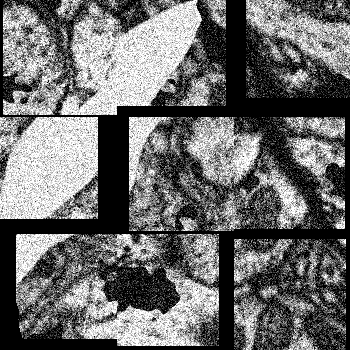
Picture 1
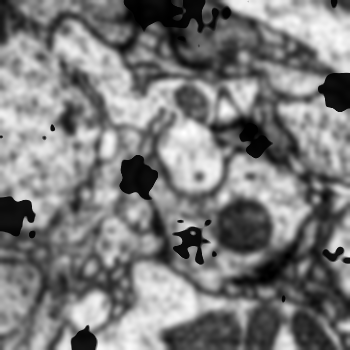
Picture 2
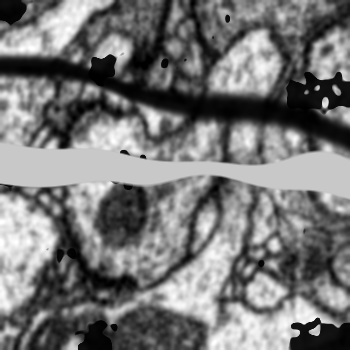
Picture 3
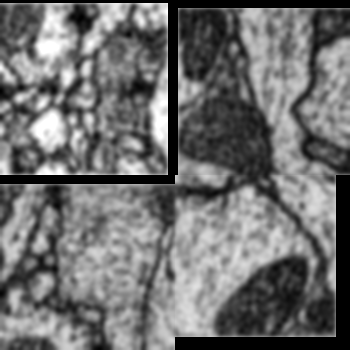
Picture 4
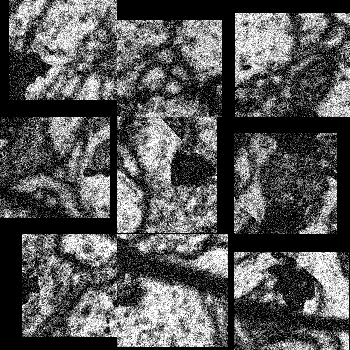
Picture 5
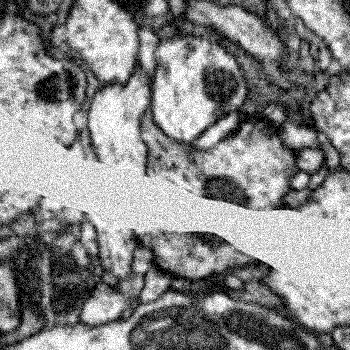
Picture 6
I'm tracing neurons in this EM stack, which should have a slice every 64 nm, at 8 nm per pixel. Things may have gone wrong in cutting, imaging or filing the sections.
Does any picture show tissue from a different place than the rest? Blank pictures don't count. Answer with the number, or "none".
4

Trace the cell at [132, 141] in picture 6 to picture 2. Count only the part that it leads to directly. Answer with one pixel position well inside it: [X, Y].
[226, 349]

